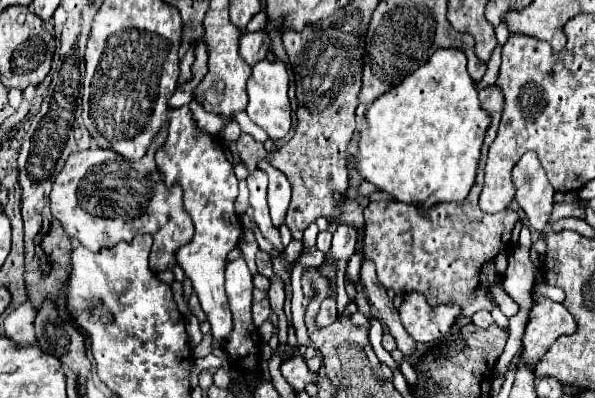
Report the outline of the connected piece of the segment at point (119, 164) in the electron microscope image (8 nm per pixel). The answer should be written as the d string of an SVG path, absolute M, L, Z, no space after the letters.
M164 125L140 161L130 161L114 149L88 149L72 153L56 177L50 193L52 215L62 223L64 231L94 253L110 249L118 241L130 243L136 233L150 233L154 239L150 269L154 273L172 269L176 265L176 251L192 239L194 225L190 215L184 211L182 189L178 183L166 187L164 177L156 169L154 153L164 145L166 135L168 131Z

